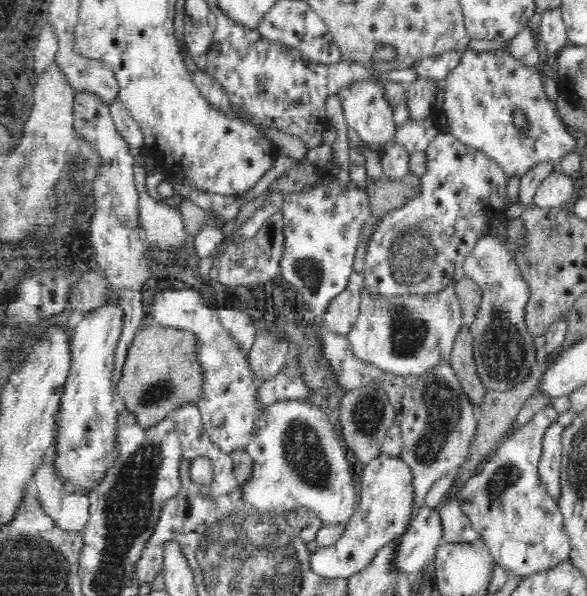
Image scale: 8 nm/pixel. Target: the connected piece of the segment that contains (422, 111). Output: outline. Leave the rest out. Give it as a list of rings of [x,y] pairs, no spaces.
[[[418,77],[416,81],[410,83],[406,92],[410,118],[424,119],[429,115],[439,92],[438,82],[431,78]]]

